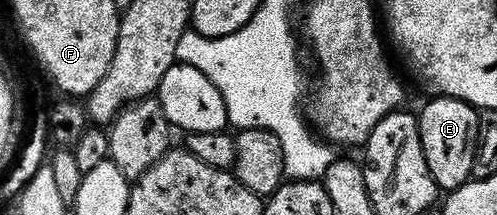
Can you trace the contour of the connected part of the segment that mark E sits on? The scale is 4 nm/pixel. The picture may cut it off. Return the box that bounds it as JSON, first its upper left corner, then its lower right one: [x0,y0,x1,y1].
[417,95,481,190]

